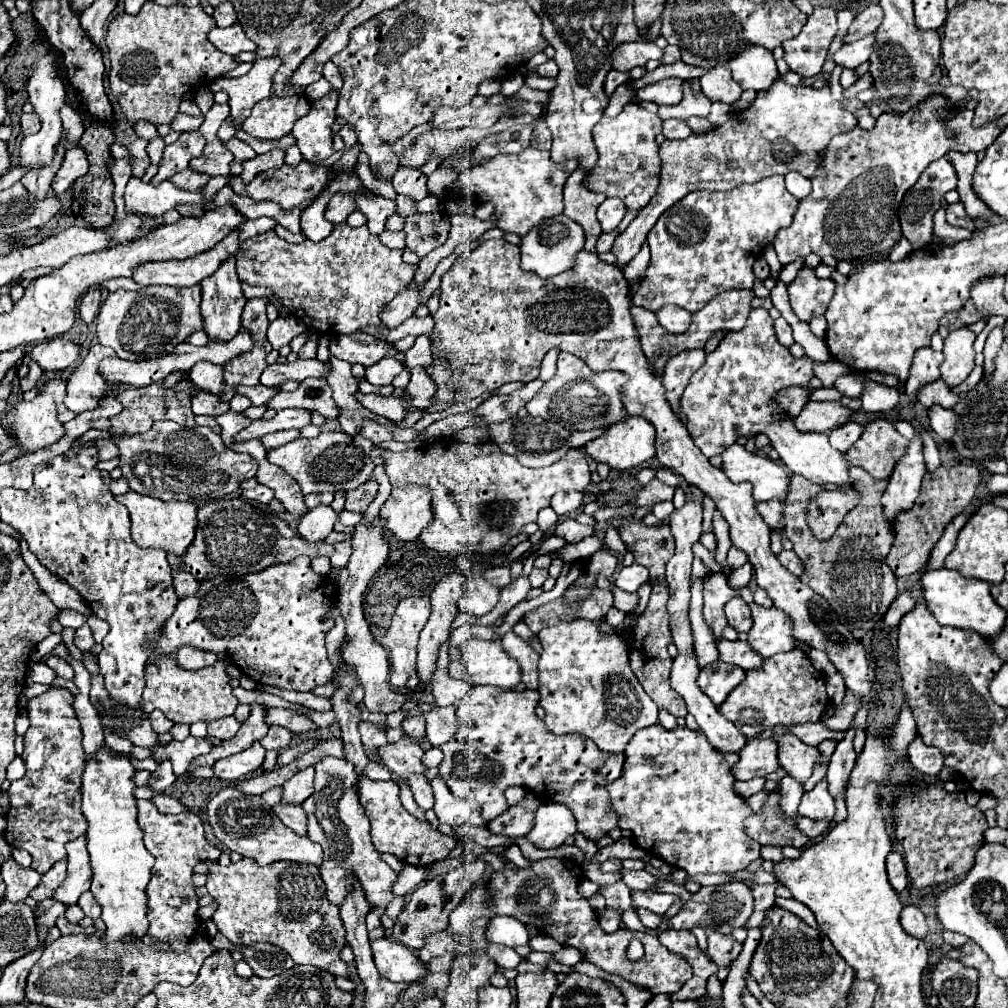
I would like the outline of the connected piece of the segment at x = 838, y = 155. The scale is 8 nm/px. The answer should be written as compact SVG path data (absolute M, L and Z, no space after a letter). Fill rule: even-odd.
M933 96L903 116L881 114L873 130L861 130L857 126L851 132L835 136L821 152L821 166L827 174L811 178L813 192L799 202L791 226L781 228L773 240L779 262L785 266L811 252L835 256L837 262L855 262L879 252L889 252L901 238L897 218L899 204L905 192L917 182L919 174L949 150L987 150L1001 132L995 122L983 128L971 128L971 110L963 110L953 120L943 122L941 118L951 106L949 100ZM947 128L957 132L955 140L945 136Z

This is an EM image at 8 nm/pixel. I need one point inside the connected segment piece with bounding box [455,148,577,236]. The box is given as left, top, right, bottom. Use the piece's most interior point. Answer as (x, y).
(527, 187)

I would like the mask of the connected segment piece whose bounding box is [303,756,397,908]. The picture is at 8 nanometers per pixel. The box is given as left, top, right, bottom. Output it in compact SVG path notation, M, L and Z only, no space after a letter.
M327 756L319 764L315 764L315 792L303 802L303 810L309 818L309 840L323 846L323 864L321 868L347 868L351 870L363 886L365 898L371 906L387 906L393 900L391 884L397 880L397 874L381 860L379 852L371 842L371 826L359 804L357 786L357 772L351 762Z

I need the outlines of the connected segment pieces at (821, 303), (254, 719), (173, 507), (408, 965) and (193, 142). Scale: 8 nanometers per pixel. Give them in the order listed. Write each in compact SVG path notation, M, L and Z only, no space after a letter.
M811 268L799 270L797 280L789 286L791 308L799 320L807 322L813 316L823 316L835 294L835 282L831 278L817 278Z
M251 704L251 716L239 728L237 736L233 740L227 740L227 742L223 742L223 744L219 744L215 748L211 748L209 754L197 756L191 762L191 766L187 768L187 776L193 776L195 768L199 768L199 766L213 766L221 758L227 758L231 754L247 750L253 742L261 740L267 734L267 730L269 730L269 726L263 724L263 706L261 704Z
M129 490L123 496L115 496L115 500L127 506L129 516L131 516L131 536L133 536L133 542L141 548L161 548L175 556L183 556L183 552L189 548L191 540L195 538L197 506L191 502L179 502L179 500L163 502L159 498L141 496L133 490Z
M389 938L371 940L371 950L381 976L393 982L413 984L419 978L425 978L427 974L425 964L409 948L405 948L395 940Z
M199 130L195 132L185 132L177 138L175 144L165 146L163 150L163 158L159 162L159 172L153 176L151 184L161 184L163 180L171 178L175 172L181 172L183 168L189 166L189 160L195 156L201 156L203 152L203 136Z

